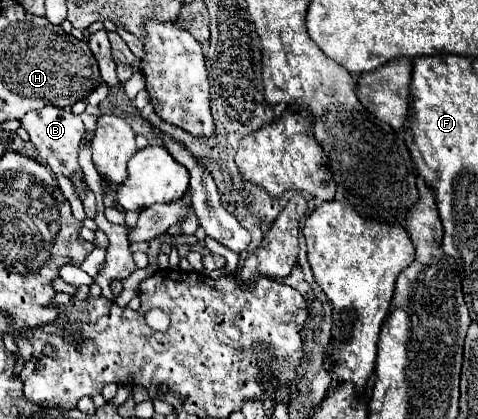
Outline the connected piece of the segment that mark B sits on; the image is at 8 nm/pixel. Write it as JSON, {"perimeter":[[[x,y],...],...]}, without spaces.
{"perimeter":[[[45,106],[41,110],[35,112],[27,112],[27,116],[21,120],[21,126],[29,132],[31,142],[35,144],[39,158],[55,172],[55,174],[63,174],[71,180],[79,180],[83,182],[83,174],[81,174],[81,166],[79,166],[79,158],[77,158],[77,150],[79,150],[79,142],[85,134],[83,122],[79,116],[71,114],[69,110],[61,110],[55,106]]]}

